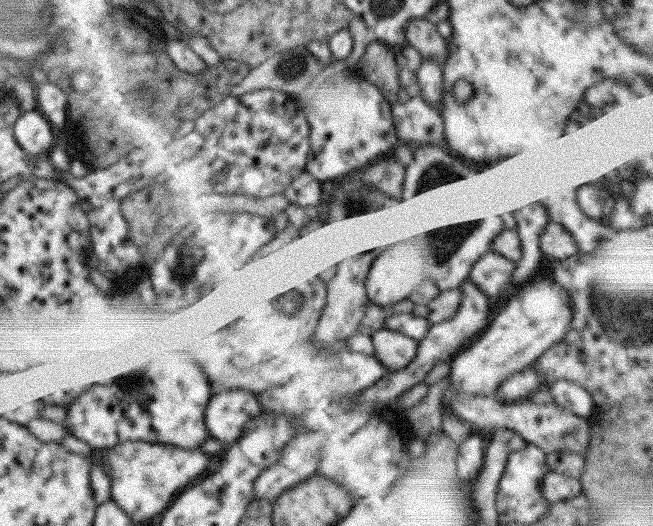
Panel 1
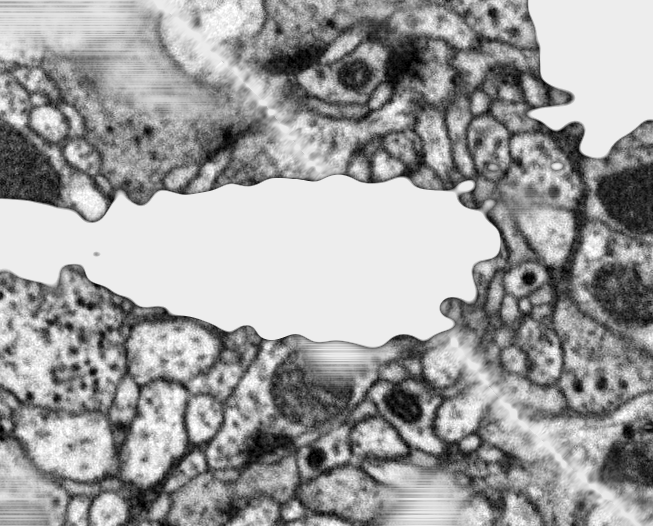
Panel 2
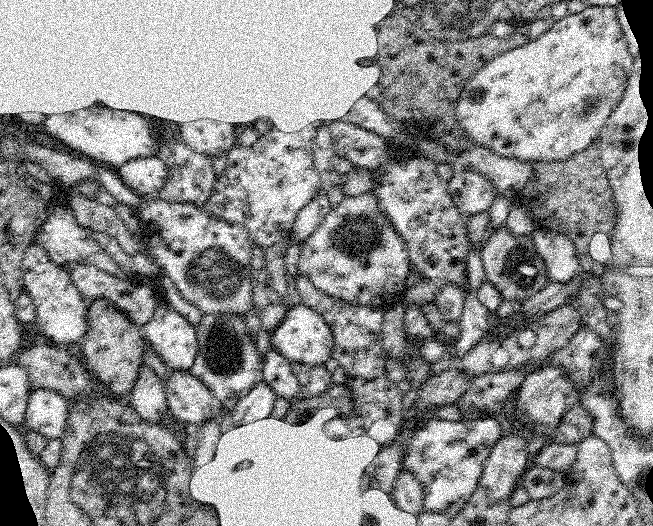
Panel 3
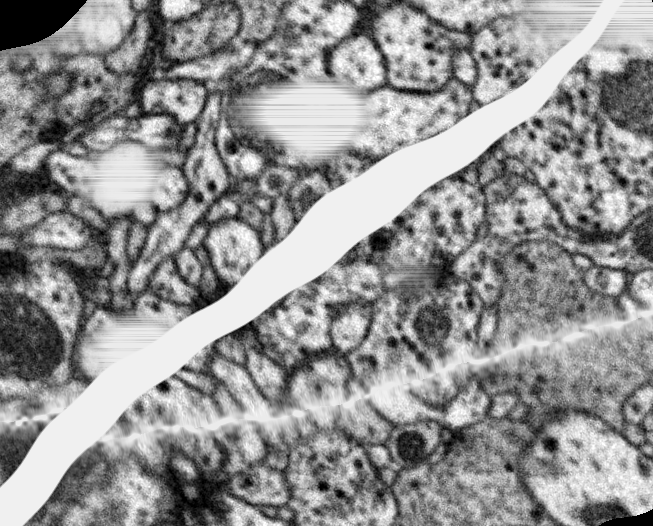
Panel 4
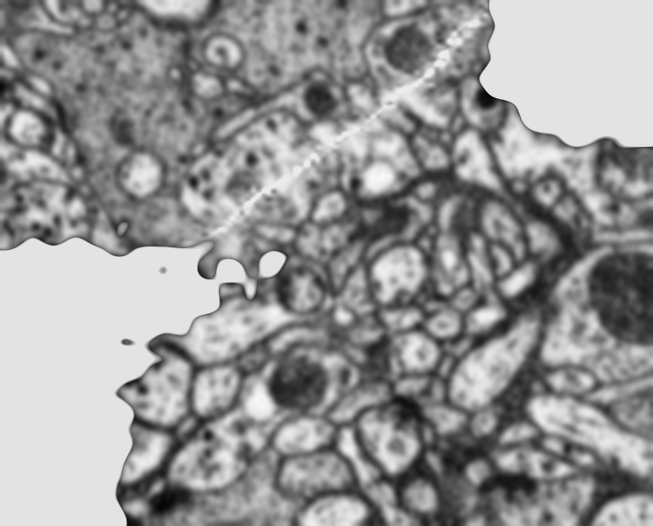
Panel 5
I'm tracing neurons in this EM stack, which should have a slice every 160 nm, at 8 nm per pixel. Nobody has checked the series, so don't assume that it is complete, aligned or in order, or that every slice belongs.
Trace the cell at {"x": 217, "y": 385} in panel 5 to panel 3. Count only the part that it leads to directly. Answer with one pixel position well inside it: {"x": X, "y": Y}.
{"x": 145, "y": 177}

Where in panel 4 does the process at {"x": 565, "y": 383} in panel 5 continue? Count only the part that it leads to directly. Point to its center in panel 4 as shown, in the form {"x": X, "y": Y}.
{"x": 62, "y": 230}

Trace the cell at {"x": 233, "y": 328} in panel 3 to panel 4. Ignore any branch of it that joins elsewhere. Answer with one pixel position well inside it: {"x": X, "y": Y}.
{"x": 157, "y": 132}

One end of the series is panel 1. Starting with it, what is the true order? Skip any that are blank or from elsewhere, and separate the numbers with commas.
1, 5, 4, 2, 3

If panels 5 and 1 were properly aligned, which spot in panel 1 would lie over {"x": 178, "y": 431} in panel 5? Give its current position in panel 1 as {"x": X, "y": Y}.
{"x": 187, "y": 467}

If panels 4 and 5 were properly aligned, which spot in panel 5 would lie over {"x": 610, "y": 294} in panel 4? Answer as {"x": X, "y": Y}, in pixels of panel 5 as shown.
{"x": 70, "y": 133}

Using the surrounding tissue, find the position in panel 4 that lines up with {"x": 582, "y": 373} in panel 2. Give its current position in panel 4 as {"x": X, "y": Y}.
{"x": 14, "y": 244}

